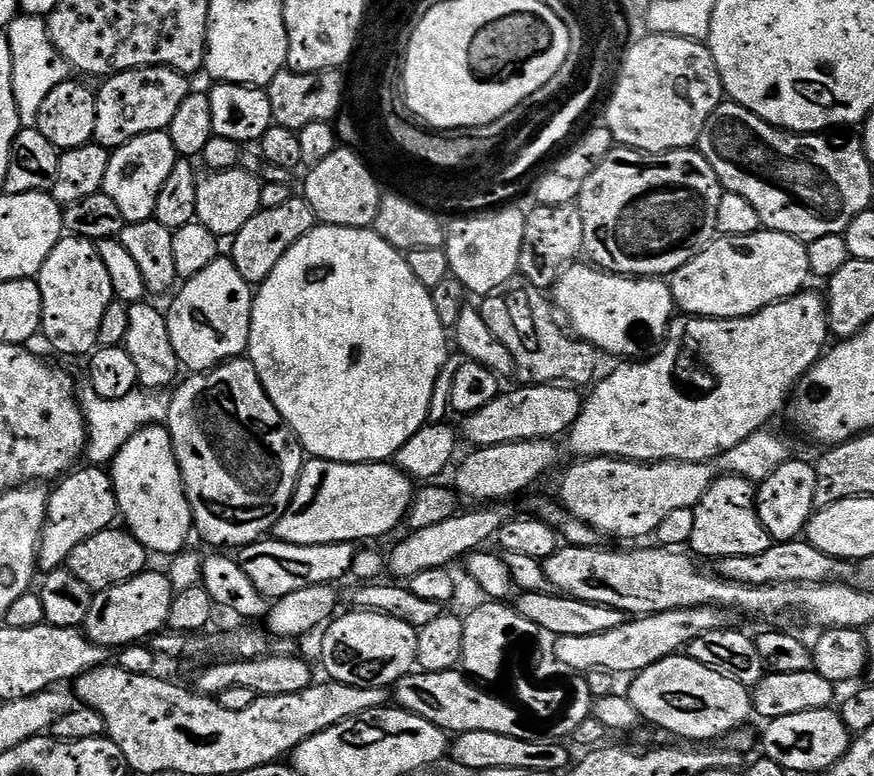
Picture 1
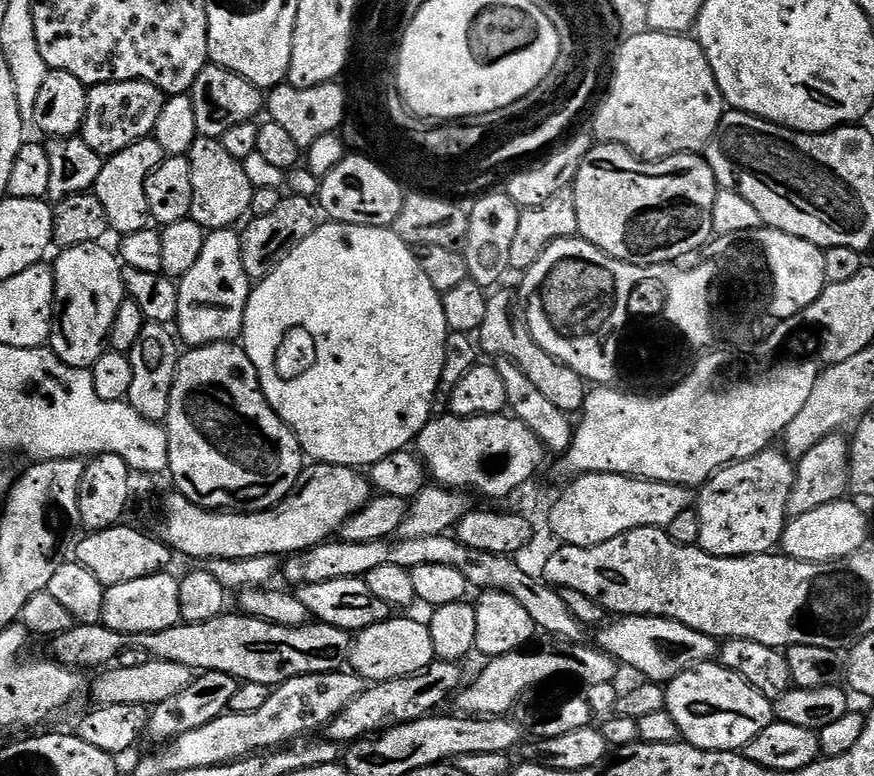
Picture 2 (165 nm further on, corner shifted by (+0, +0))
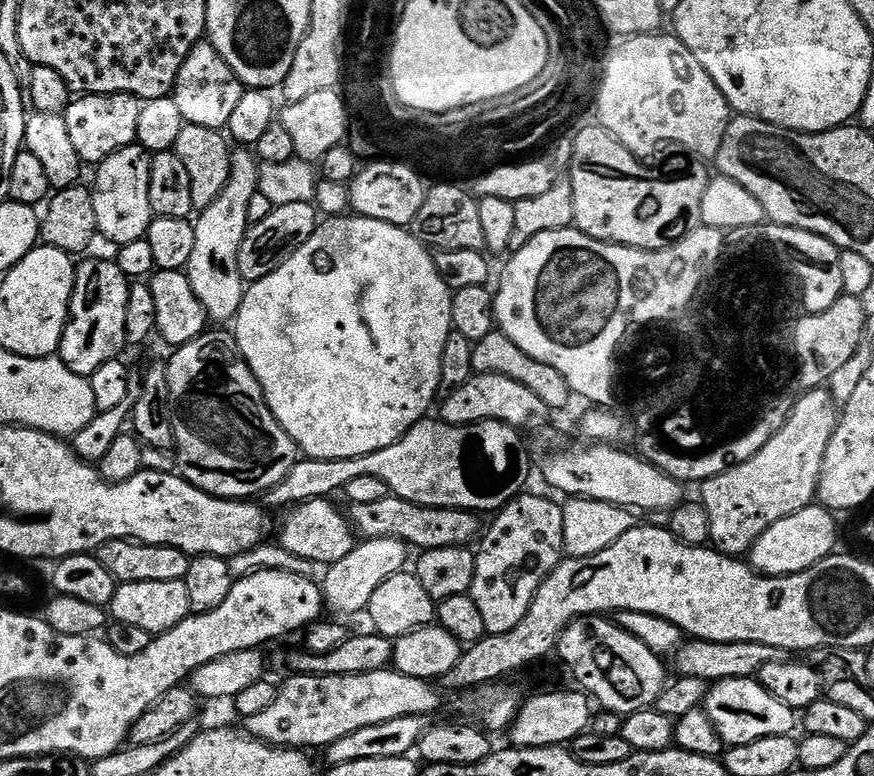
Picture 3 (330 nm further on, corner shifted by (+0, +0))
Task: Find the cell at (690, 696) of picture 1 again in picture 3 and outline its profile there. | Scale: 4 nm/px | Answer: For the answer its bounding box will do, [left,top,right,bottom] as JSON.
[702,678,798,745]

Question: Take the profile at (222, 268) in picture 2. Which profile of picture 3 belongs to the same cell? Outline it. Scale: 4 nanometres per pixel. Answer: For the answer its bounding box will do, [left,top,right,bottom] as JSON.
[186,147,260,322]

